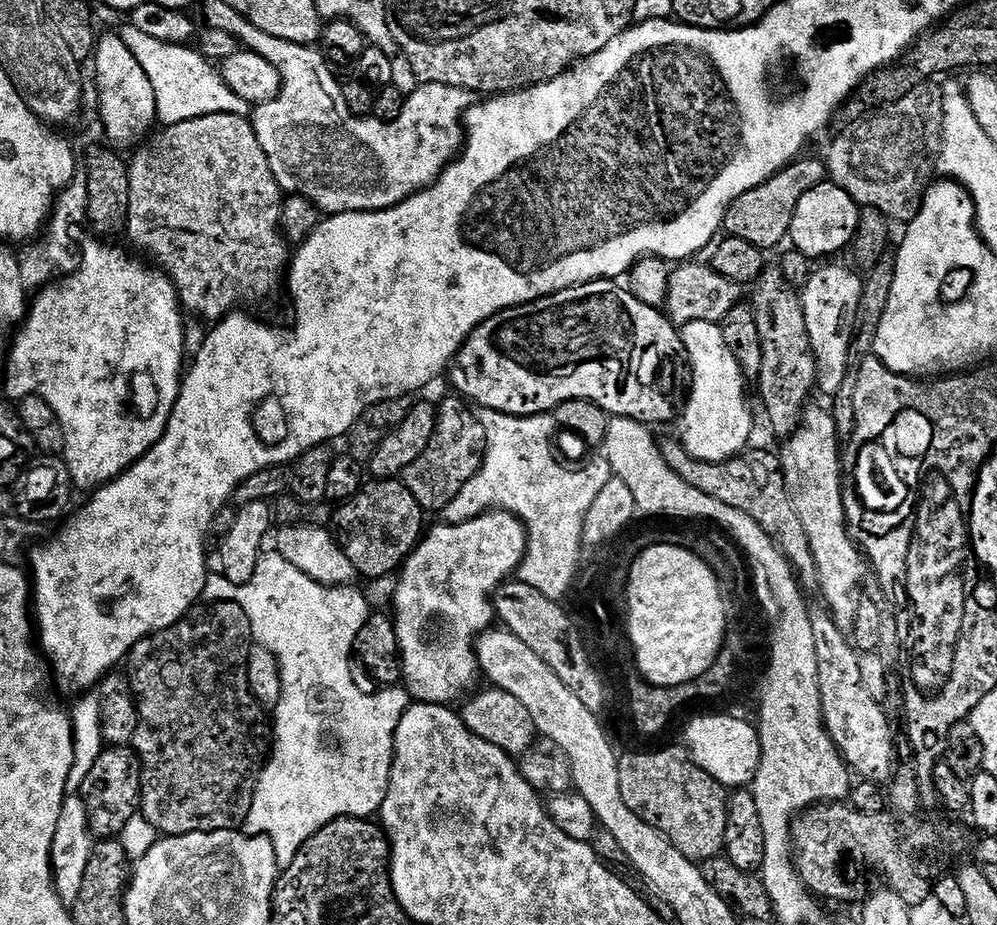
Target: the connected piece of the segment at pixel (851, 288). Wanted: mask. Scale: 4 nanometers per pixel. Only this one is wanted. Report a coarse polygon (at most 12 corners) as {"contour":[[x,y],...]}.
{"contour":[[828,262],[802,287],[816,388],[849,379],[864,280]]}

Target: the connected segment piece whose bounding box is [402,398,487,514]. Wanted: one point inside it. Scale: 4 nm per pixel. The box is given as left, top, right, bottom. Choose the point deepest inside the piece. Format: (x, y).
(455, 454)

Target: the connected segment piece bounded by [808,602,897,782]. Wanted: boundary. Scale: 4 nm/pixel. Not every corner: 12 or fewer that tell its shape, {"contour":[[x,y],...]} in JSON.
{"contour":[[825,605],[808,613],[825,728],[859,777],[889,781],[896,734]]}

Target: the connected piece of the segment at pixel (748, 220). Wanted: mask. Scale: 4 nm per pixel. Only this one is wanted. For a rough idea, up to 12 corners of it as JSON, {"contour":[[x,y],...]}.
{"contour":[[823,159],[793,160],[739,196],[723,231],[765,250],[785,243]]}

